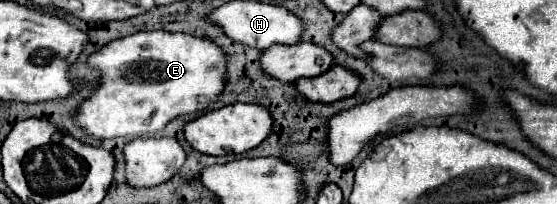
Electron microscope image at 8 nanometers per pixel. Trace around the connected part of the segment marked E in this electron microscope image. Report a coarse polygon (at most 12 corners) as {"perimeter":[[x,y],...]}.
{"perimeter":[[135,32],[87,58],[95,140],[153,136],[223,90],[223,52]]}

